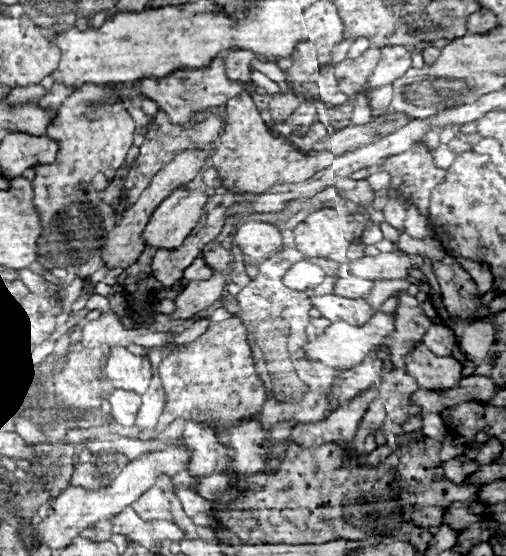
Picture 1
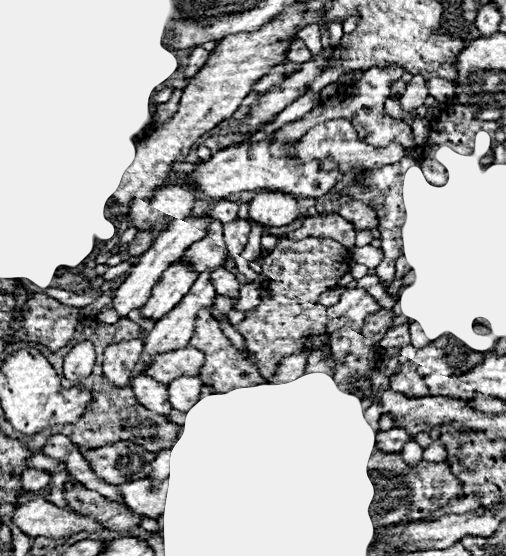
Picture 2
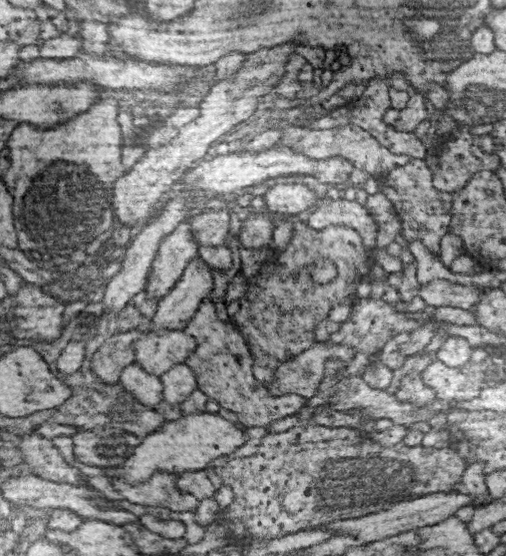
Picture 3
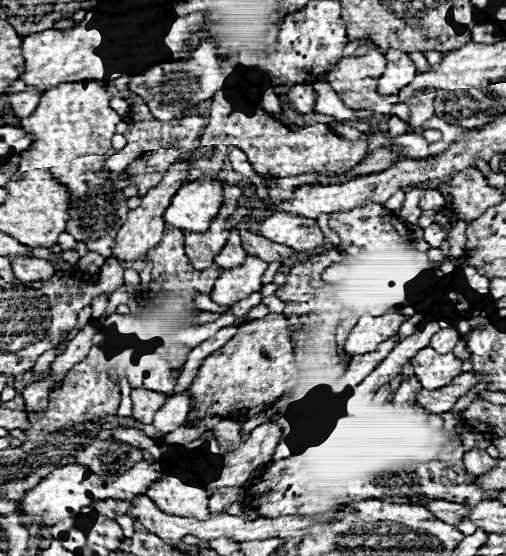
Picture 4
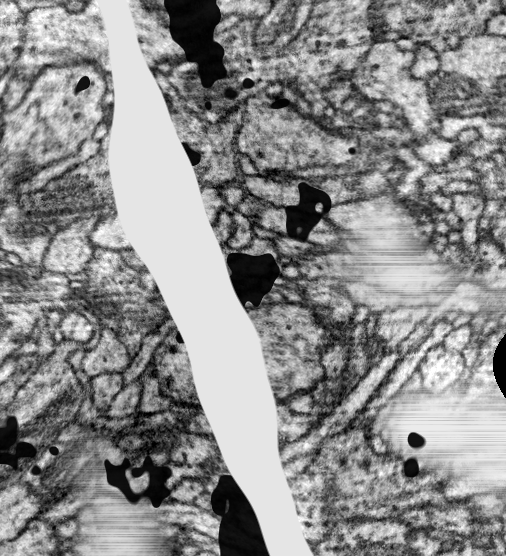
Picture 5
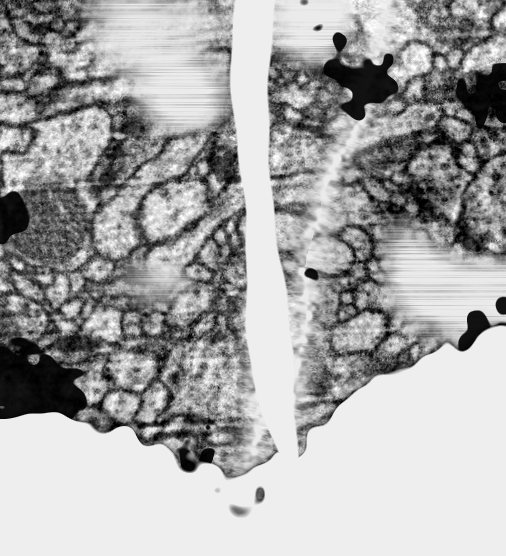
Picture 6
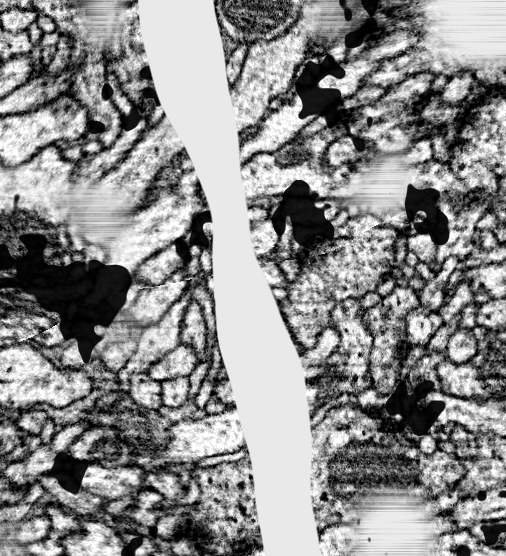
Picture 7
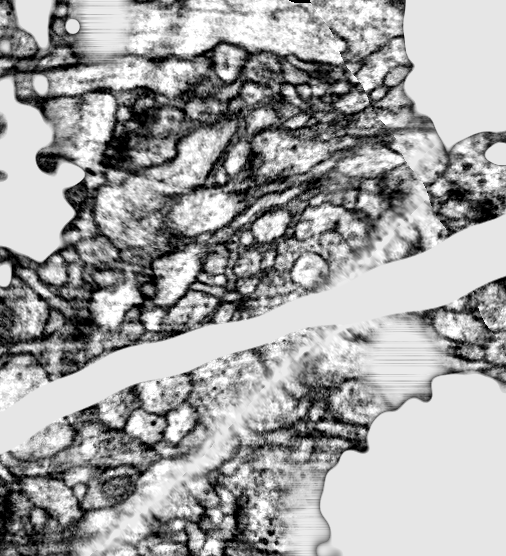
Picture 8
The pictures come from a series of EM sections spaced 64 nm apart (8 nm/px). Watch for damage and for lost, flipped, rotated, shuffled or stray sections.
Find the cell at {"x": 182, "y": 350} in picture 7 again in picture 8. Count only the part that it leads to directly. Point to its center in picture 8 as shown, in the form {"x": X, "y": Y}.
{"x": 162, "y": 393}

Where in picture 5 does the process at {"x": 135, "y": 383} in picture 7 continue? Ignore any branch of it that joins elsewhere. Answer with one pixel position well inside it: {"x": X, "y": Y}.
{"x": 105, "y": 388}

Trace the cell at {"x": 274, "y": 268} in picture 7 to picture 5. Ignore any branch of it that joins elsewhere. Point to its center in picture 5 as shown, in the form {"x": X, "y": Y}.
{"x": 244, "y": 234}

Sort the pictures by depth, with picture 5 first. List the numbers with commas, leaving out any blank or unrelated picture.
5, 4, 1, 6, 8, 3, 2, 7

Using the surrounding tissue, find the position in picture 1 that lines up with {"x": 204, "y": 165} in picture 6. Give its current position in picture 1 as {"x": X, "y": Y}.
{"x": 212, "y": 172}

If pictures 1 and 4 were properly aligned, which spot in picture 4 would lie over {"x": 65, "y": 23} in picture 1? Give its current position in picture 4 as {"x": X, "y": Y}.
{"x": 40, "y": 25}

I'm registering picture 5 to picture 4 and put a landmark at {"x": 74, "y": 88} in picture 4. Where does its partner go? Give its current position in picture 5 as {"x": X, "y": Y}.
{"x": 72, "y": 75}

